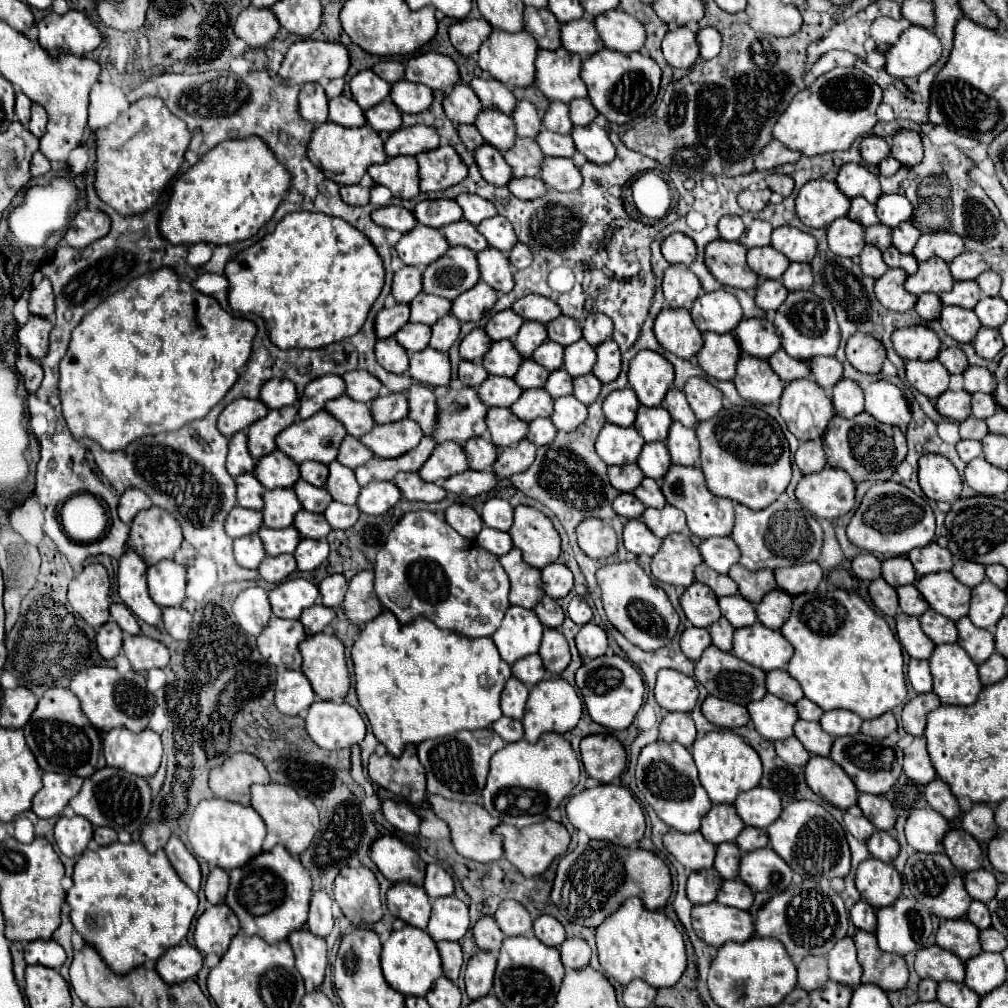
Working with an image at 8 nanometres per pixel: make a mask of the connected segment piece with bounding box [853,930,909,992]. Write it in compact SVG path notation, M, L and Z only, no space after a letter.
M859 930L853 940L859 952L859 964L863 968L861 984L877 984L885 992L895 992L905 988L909 972L901 956L881 952L875 934Z

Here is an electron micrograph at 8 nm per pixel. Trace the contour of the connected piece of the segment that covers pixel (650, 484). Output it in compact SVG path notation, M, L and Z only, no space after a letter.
M645 478L633 494L647 506L647 508L663 508L667 504L665 496L661 496L661 486L653 478Z

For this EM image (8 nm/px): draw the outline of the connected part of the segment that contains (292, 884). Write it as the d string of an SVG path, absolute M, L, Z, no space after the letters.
M283 846L255 856L245 868L231 870L229 874L231 886L225 904L237 914L247 936L261 936L267 944L277 944L305 926L311 900L311 876Z

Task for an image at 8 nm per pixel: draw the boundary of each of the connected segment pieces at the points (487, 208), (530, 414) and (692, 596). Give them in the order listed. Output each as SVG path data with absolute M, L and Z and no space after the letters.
M461 194L455 198L455 202L463 208L463 218L467 222L471 222L473 226L477 226L479 222L493 218L497 214L497 210L493 208L493 202L473 196L473 194Z
M541 388L541 390L523 390L521 398L511 406L517 418L531 422L539 416L551 416L553 414L553 398Z
M693 582L681 596L681 608L693 626L709 628L721 618L717 596L705 584Z

